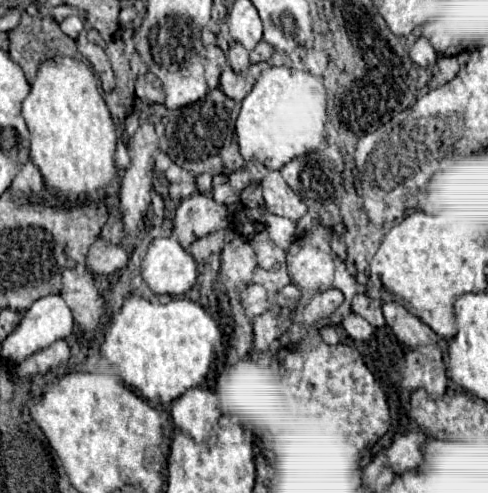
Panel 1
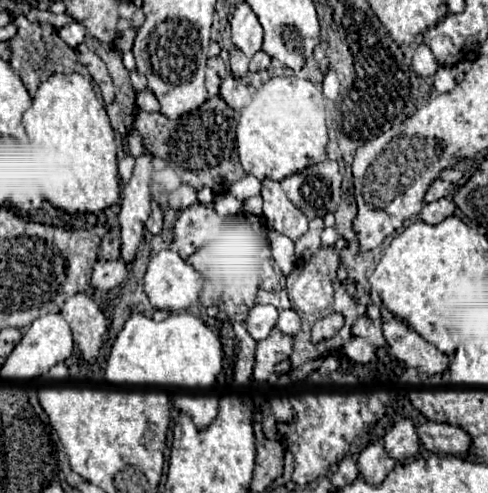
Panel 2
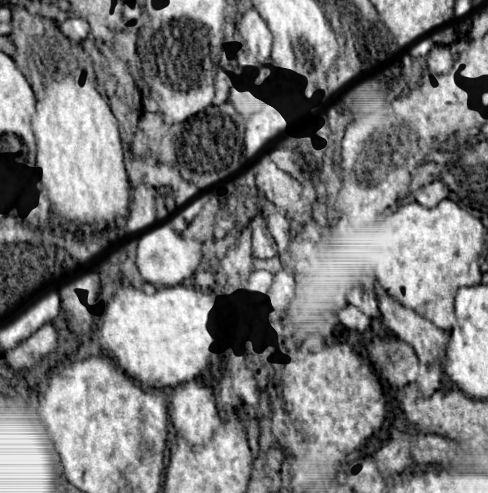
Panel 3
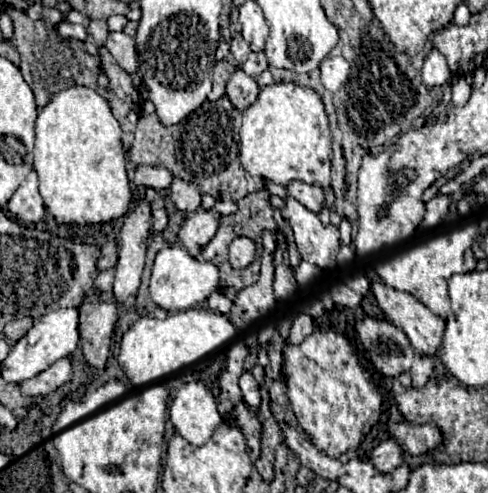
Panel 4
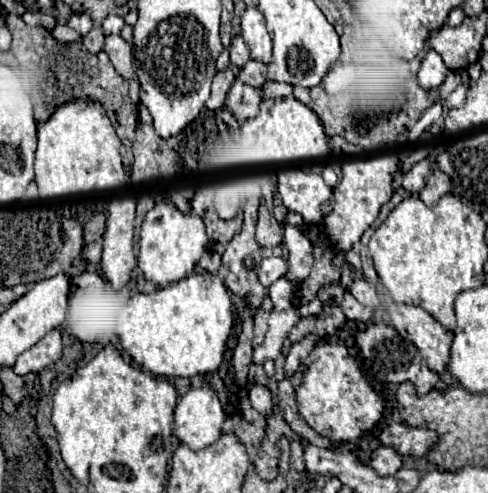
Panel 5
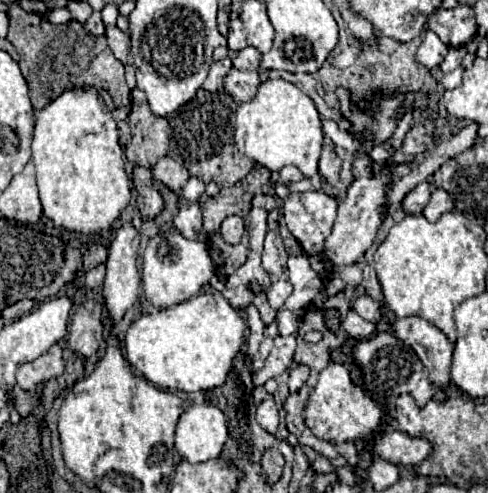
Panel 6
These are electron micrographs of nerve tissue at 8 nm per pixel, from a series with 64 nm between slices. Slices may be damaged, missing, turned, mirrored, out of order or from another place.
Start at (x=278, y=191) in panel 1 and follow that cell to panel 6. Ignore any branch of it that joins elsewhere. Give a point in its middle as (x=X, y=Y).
(x=310, y=217)

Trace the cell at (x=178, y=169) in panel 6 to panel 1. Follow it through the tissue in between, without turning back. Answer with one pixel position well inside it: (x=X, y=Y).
(x=177, y=192)

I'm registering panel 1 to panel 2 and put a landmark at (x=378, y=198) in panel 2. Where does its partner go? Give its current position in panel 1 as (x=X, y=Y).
(x=378, y=187)

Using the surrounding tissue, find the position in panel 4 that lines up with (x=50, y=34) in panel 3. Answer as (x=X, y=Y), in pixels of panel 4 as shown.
(x=52, y=40)

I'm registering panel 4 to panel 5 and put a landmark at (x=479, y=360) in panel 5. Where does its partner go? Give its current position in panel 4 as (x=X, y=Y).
(x=472, y=350)

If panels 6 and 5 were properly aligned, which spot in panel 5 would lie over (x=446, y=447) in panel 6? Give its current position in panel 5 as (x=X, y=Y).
(x=444, y=437)

